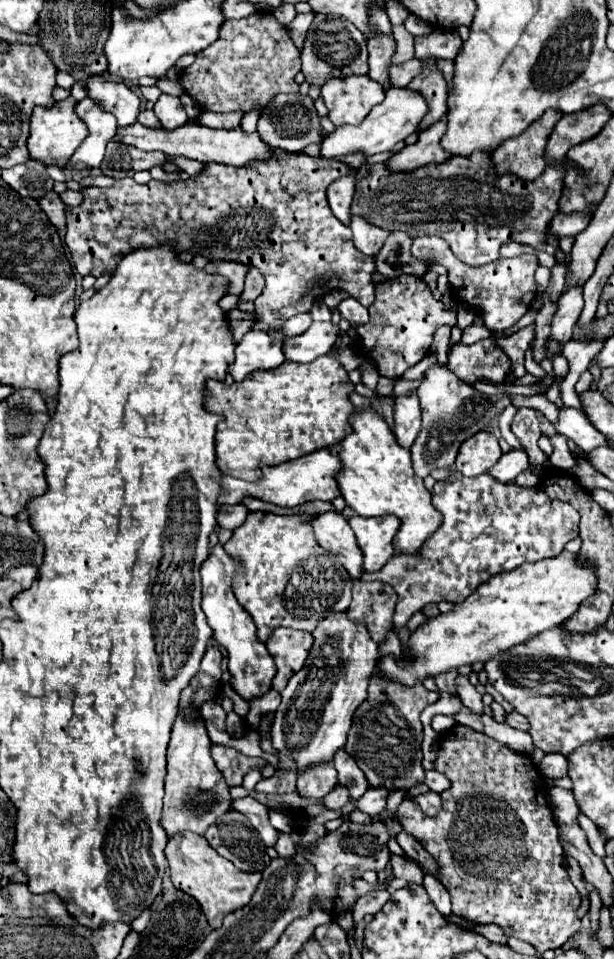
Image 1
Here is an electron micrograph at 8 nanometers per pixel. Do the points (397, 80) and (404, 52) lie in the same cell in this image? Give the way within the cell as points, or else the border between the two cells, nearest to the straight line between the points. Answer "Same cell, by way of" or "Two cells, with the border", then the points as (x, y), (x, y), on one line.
Two cells, with the border (392, 65), (403, 65), (403, 63), (406, 63), (407, 61), (410, 61), (411, 59), (415, 58)

